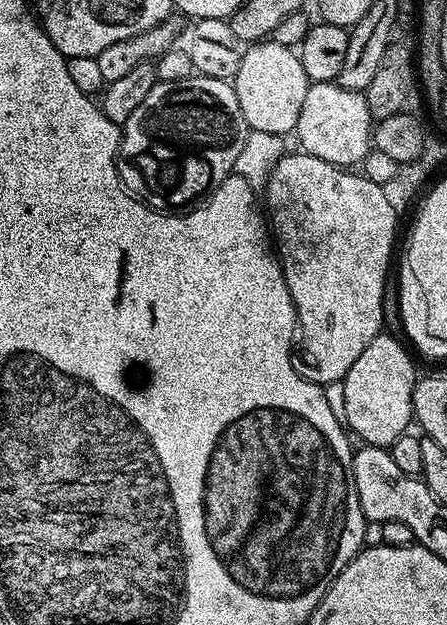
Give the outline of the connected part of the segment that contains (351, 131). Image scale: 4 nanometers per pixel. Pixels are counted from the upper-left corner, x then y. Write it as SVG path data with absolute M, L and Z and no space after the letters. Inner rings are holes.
M313 81L306 91L306 100L302 103L302 115L298 115L294 137L300 140L299 148L305 153L331 165L356 167L373 148L373 128L370 107L366 107L363 93L350 91L335 81Z

